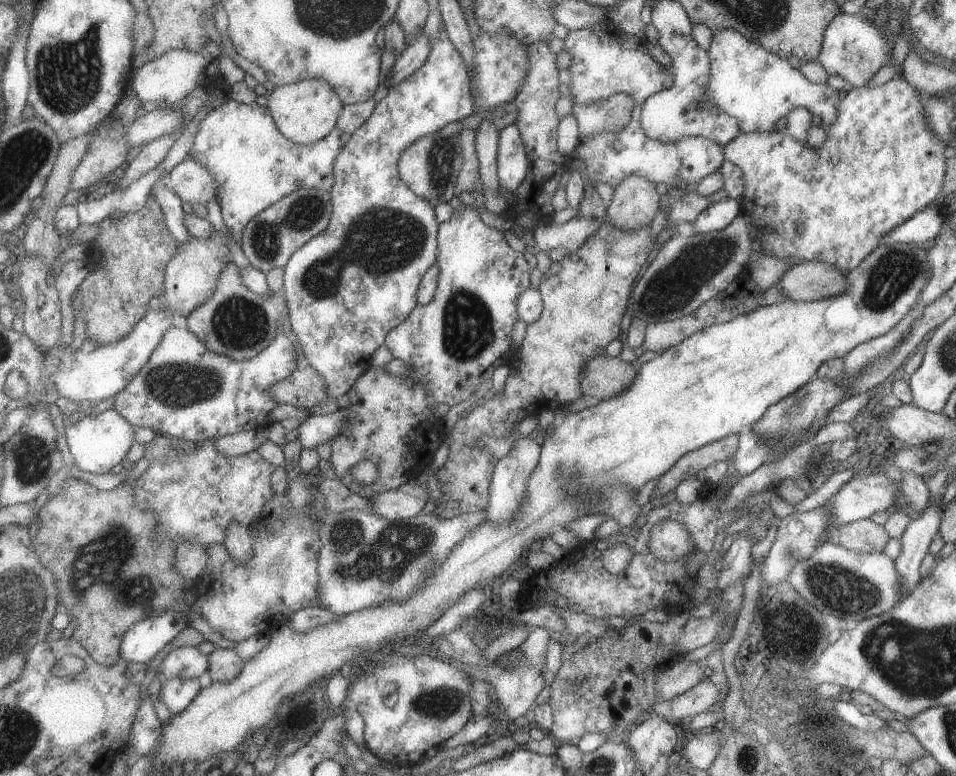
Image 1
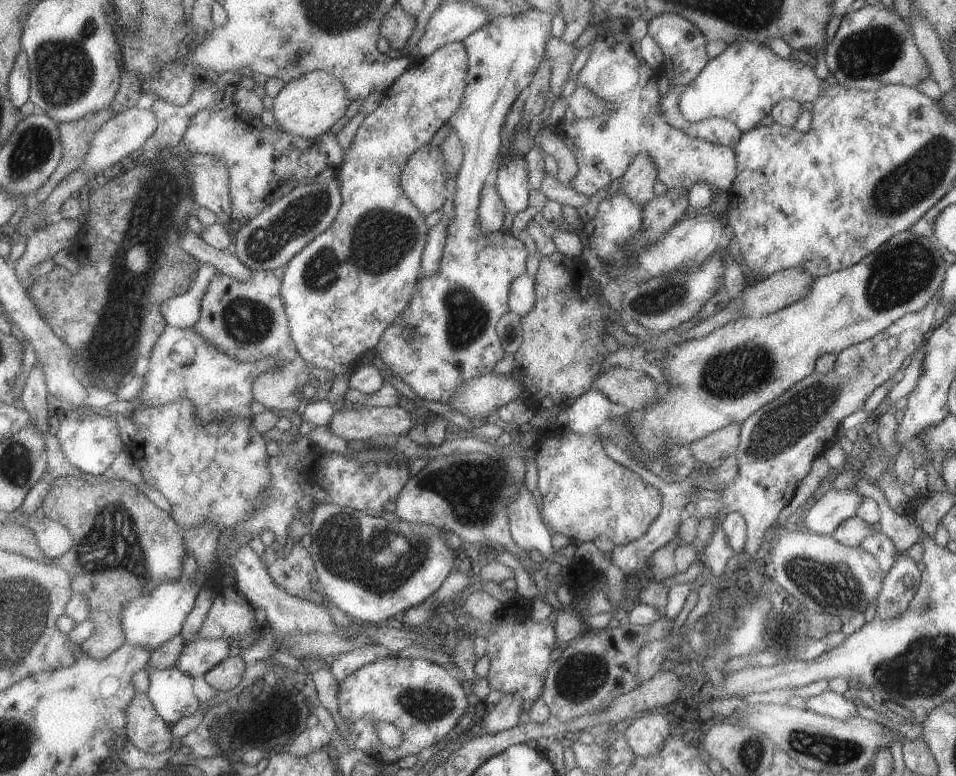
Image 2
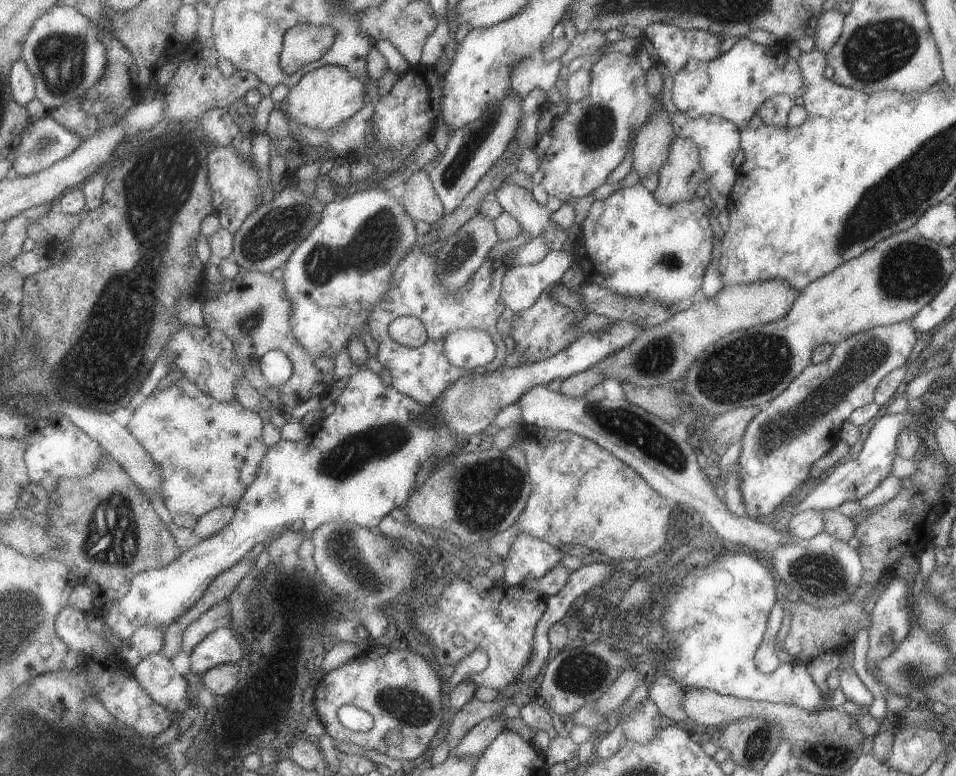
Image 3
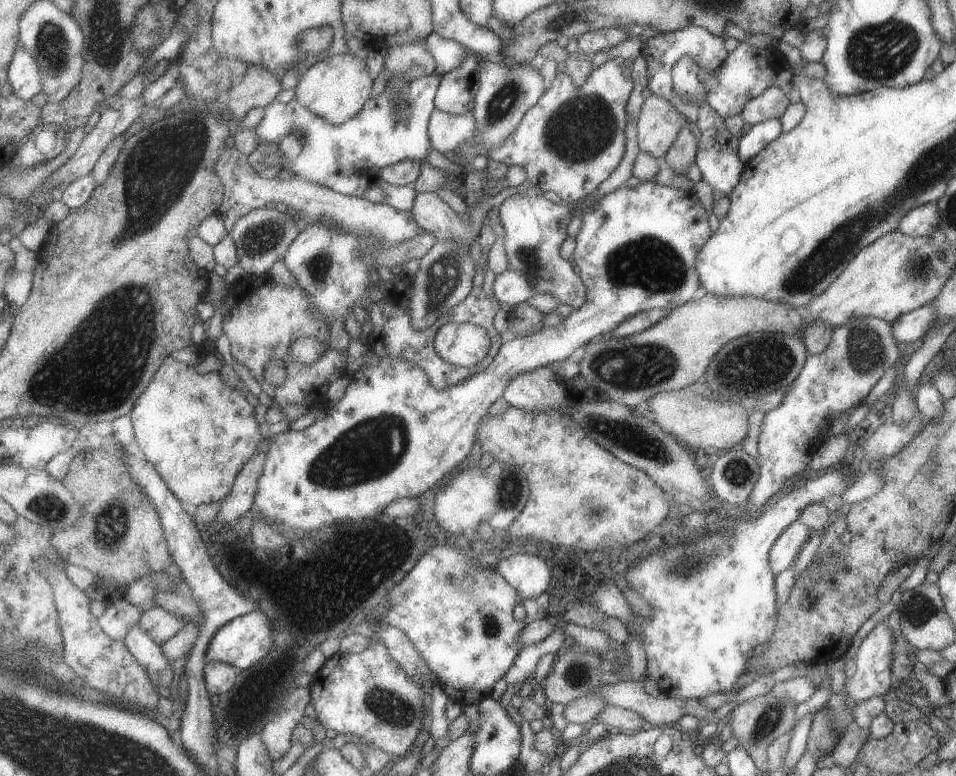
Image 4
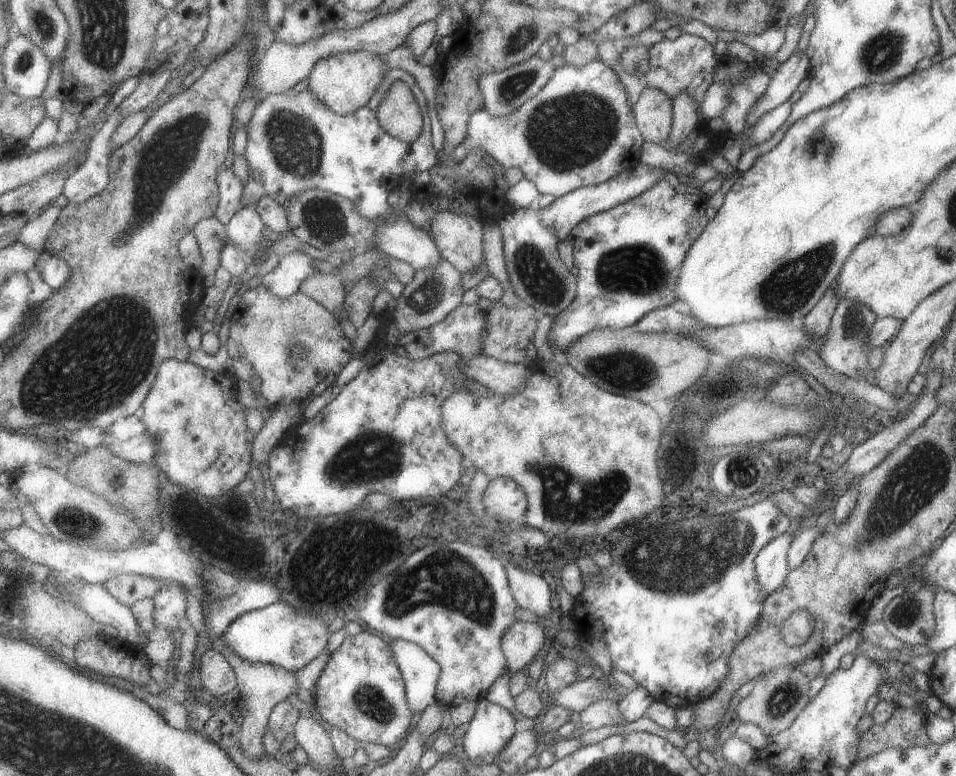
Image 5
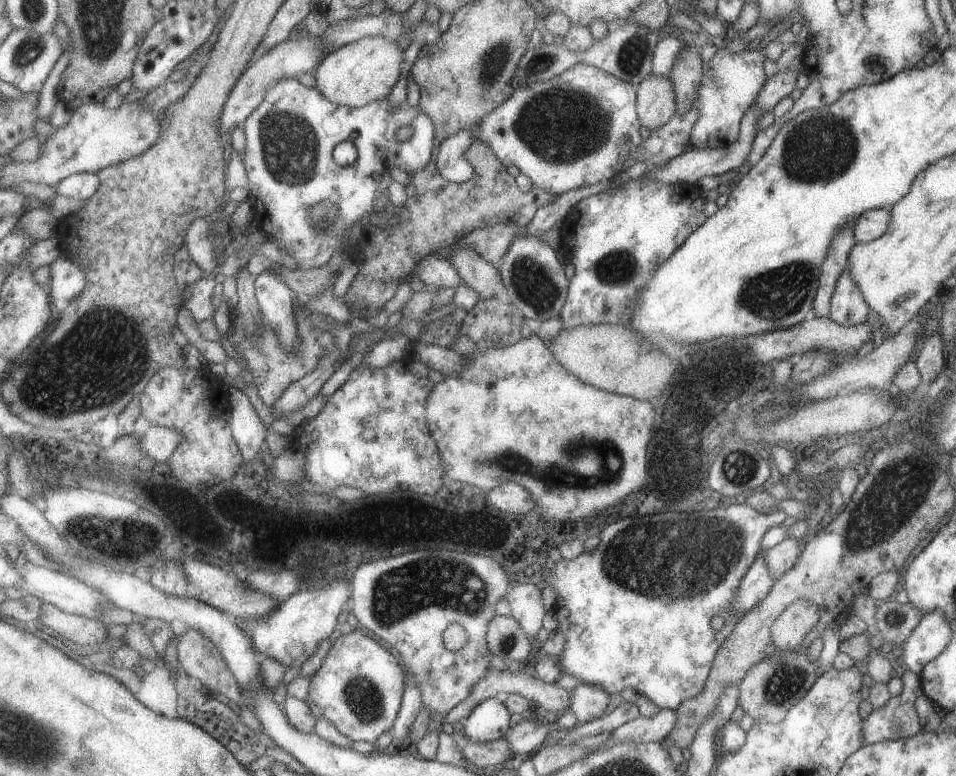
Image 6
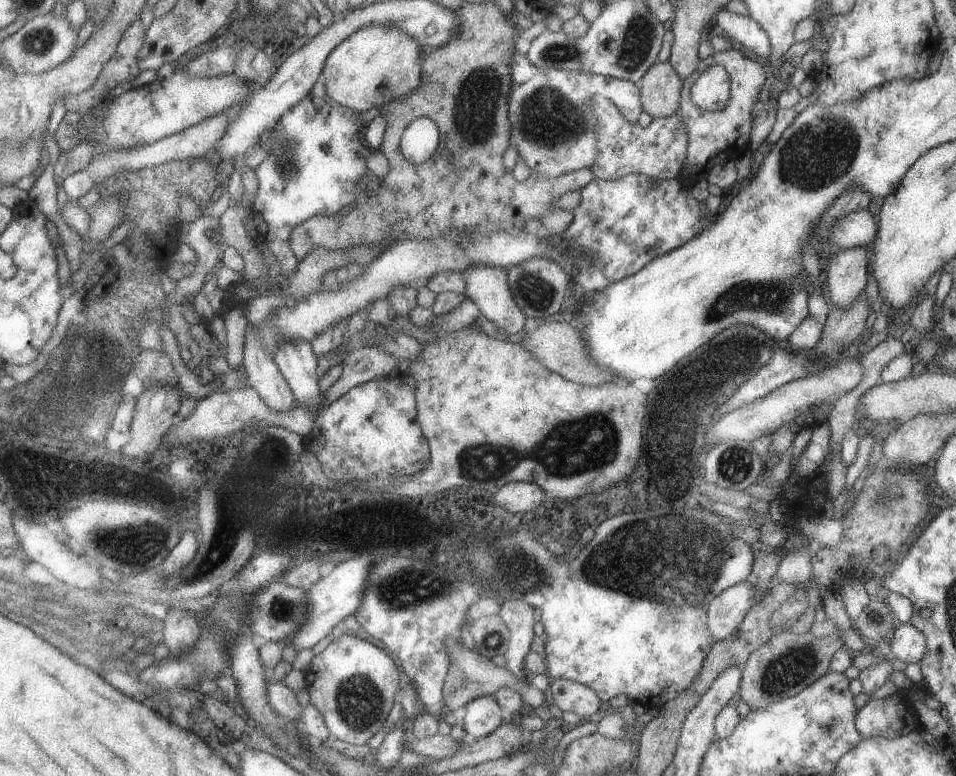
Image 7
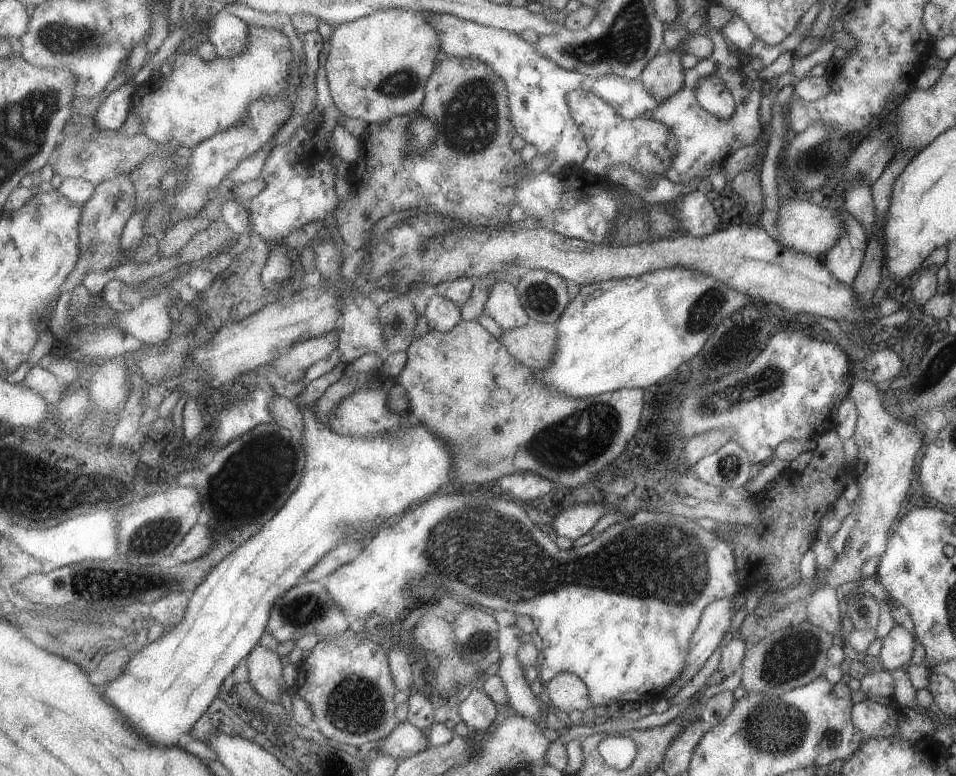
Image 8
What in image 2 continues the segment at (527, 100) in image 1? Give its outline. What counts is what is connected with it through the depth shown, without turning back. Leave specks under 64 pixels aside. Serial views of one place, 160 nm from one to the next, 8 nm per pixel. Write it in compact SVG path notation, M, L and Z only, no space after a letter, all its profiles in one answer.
M549 35L546 38L544 58L549 61L550 75L547 100L555 100L559 97L563 83L567 79L569 67L572 64L578 50L573 44L568 45L560 38Z

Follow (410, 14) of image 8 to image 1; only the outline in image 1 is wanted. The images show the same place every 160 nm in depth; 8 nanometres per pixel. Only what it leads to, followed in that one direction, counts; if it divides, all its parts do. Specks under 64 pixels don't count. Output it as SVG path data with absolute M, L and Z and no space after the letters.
M307 79L276 87L267 99L267 106L272 110L280 131L289 140L302 145L310 145L327 138L337 127L345 105L332 84L323 79Z

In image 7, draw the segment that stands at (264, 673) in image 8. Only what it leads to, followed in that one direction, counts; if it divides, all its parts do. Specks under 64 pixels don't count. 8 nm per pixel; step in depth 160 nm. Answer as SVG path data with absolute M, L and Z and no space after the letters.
M270 673L267 674L267 696L271 706L287 720L300 720L303 723L303 706L297 700L297 694L282 682L273 682Z

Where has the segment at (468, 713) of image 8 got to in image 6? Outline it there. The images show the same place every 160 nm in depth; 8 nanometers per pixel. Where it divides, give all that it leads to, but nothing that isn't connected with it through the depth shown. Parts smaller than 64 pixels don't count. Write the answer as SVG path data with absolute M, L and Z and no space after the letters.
M496 697L483 699L461 721L464 741L486 743L505 738L509 730L510 712Z

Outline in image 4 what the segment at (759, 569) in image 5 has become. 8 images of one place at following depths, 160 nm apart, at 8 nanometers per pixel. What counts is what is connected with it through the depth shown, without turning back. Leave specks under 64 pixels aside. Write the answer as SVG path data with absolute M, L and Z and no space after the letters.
M803 521L788 524L768 552L769 566L774 575L791 566L801 548L813 536L813 530Z

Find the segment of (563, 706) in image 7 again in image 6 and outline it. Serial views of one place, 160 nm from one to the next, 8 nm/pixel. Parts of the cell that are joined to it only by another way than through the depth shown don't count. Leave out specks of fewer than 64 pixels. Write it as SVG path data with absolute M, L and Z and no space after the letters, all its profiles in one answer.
M581 683L571 692L568 710L575 715L577 724L588 723L603 716L610 695L604 688L598 684Z

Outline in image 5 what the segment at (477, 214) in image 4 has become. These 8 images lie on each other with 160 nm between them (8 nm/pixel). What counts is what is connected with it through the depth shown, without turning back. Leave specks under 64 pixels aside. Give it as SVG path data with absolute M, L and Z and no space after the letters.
M445 209L435 211L430 218L428 230L440 257L448 260L459 272L464 273L467 269L474 269L483 261L484 225L479 221L479 217Z

